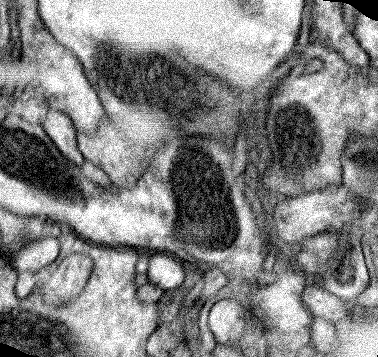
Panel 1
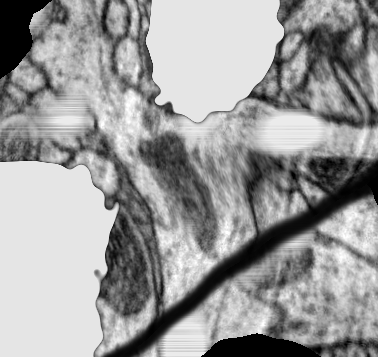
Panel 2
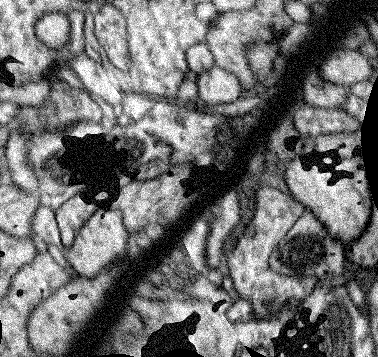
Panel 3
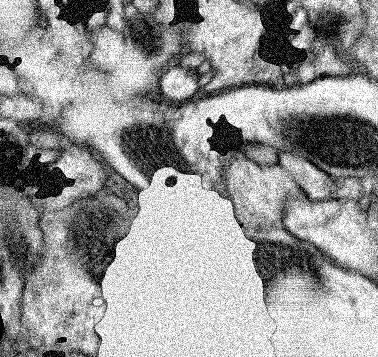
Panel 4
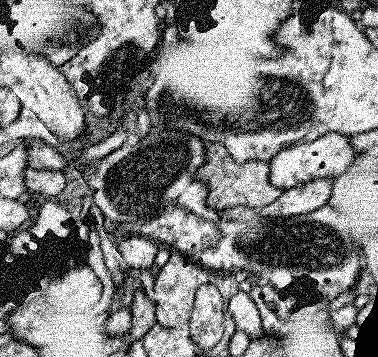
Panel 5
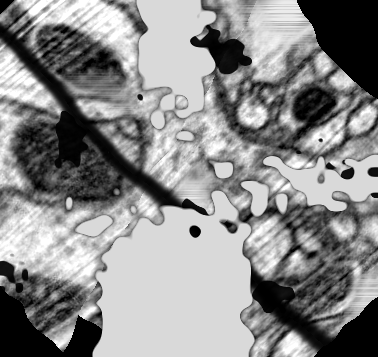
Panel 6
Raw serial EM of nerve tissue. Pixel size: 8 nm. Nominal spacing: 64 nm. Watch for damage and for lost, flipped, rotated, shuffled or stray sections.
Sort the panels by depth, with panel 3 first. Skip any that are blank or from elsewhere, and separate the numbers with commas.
3, 5, 1, 4, 2, 6

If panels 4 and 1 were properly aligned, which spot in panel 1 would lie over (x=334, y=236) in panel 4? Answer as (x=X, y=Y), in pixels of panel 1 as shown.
(x=64, y=78)

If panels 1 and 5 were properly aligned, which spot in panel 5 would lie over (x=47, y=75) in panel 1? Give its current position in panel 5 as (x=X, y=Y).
(x=348, y=165)

